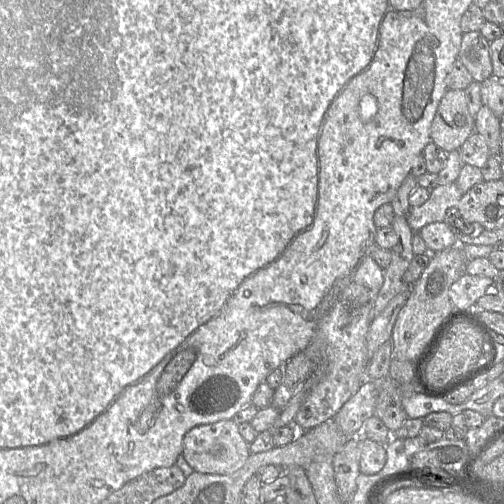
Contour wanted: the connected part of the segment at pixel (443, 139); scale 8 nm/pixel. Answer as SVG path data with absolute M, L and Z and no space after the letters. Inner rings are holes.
M449 89L431 125L432 142L447 153L459 150L475 131L475 118L469 111L464 90Z

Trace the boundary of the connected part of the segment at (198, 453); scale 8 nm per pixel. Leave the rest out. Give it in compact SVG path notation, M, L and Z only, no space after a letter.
M234 419L205 424L189 430L183 440L182 455L195 472L228 475L240 469L251 455L250 444L243 438Z

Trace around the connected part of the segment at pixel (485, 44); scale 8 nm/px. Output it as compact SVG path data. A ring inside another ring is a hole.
M470 31L462 37L458 58L479 83L493 75L490 43L481 31Z

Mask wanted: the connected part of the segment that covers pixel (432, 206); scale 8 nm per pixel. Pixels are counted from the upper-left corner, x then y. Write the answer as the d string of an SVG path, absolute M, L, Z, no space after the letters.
M456 183L438 184L431 189L430 198L425 203L411 207L406 216L409 226L419 232L430 223L445 221L447 210L456 206L463 194Z

